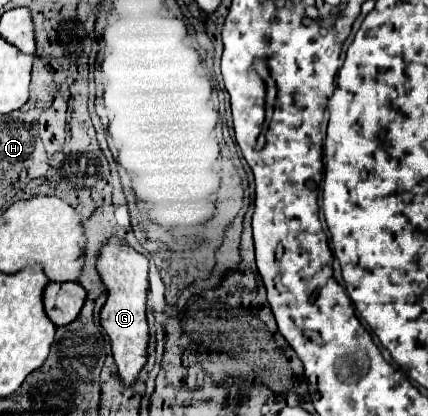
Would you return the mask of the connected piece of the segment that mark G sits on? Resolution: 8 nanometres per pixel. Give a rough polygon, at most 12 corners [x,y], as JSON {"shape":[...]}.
{"shape":[[104,244],[108,288],[100,322],[120,380],[132,386],[148,360],[148,260]]}

